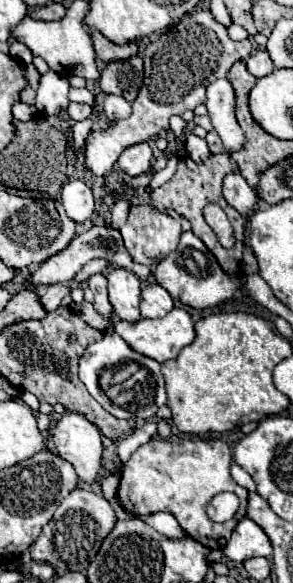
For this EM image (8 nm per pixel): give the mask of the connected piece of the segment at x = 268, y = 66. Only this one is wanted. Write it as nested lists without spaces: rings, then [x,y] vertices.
[[[264,48],[254,50],[254,54],[248,58],[246,66],[248,66],[248,72],[252,76],[256,76],[256,78],[268,76],[274,70],[274,64],[272,64],[272,60],[270,60],[270,56],[268,56],[268,52]]]

